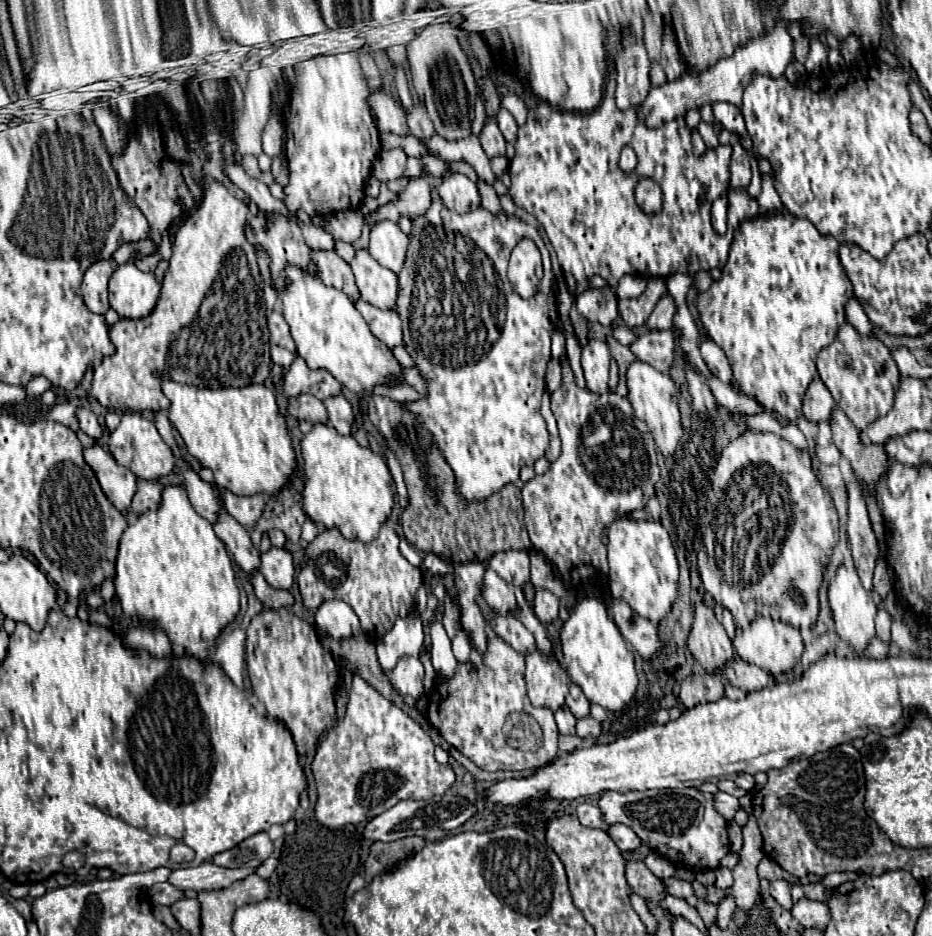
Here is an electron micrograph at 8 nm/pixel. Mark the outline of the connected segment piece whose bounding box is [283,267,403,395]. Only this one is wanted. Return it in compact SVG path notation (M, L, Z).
M287 267L283 275L291 281L283 293L283 317L291 327L297 353L311 369L323 367L345 389L363 395L369 395L377 385L403 383L403 367L393 357L391 349L371 333L369 325L343 291L325 287L321 279L299 267Z

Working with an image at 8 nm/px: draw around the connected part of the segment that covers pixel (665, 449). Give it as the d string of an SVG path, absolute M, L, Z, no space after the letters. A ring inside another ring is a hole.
M635 359L629 369L627 369L627 399L635 411L635 417L645 421L659 451L667 457L673 455L677 449L677 443L683 435L681 429L681 417L679 417L679 407L677 407L677 389L675 383L671 381L671 377L667 373L657 371L655 367L649 367L649 363L641 363L639 359Z

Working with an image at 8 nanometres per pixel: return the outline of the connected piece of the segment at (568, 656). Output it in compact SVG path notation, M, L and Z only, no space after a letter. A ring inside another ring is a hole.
M587 597L571 607L569 617L561 627L561 651L571 681L583 689L591 703L609 711L619 711L635 695L637 673L633 667L633 653L613 619L607 615L607 607L601 599Z

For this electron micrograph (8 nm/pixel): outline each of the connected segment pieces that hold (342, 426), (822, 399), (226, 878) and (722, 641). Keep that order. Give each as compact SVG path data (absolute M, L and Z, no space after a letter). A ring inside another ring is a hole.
M335 395L325 399L325 407L329 413L329 423L341 433L341 435L349 435L353 425L353 409L351 403L343 397L343 395Z
M813 379L805 397L803 397L803 415L807 421L829 421L835 407L833 397L821 379Z
M201 863L197 867L183 867L175 869L169 875L169 883L177 889L193 889L193 891L207 891L207 889L225 889L233 881L251 875L251 869L223 869L215 863Z
M703 603L695 605L695 619L687 645L707 673L715 673L723 663L733 659L733 645L723 625L717 621L713 609Z

